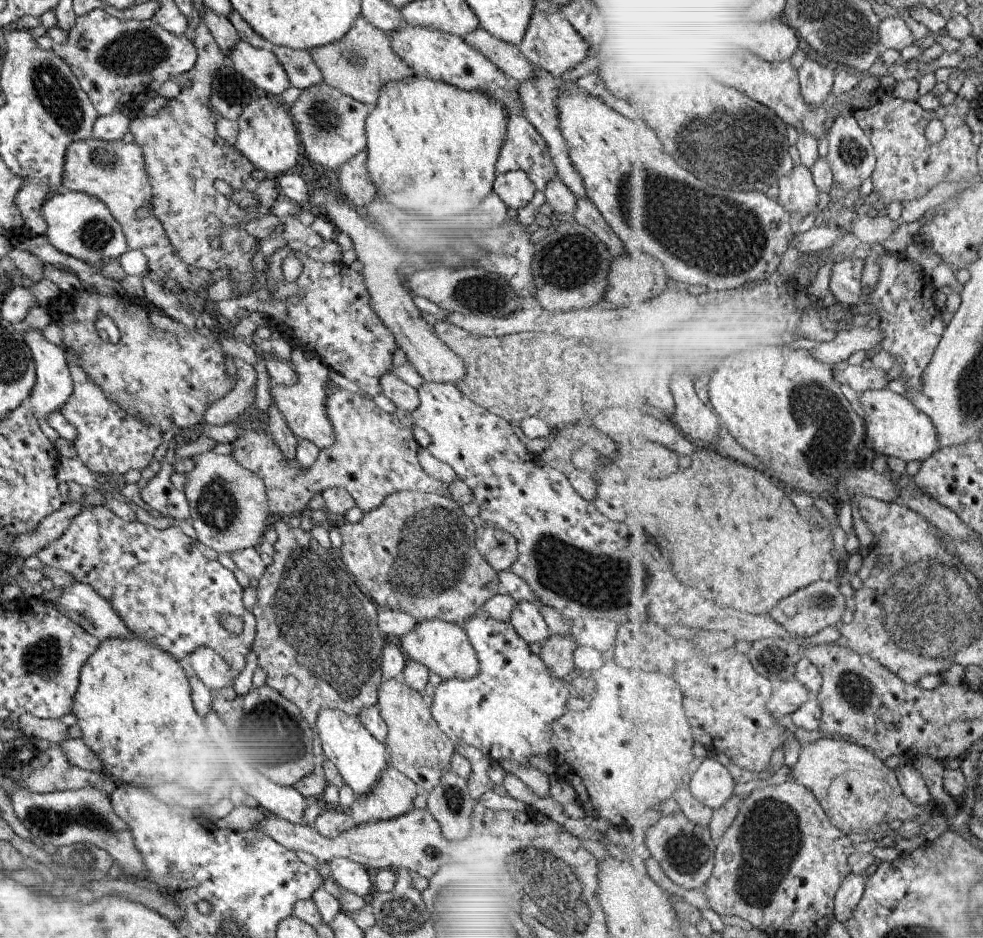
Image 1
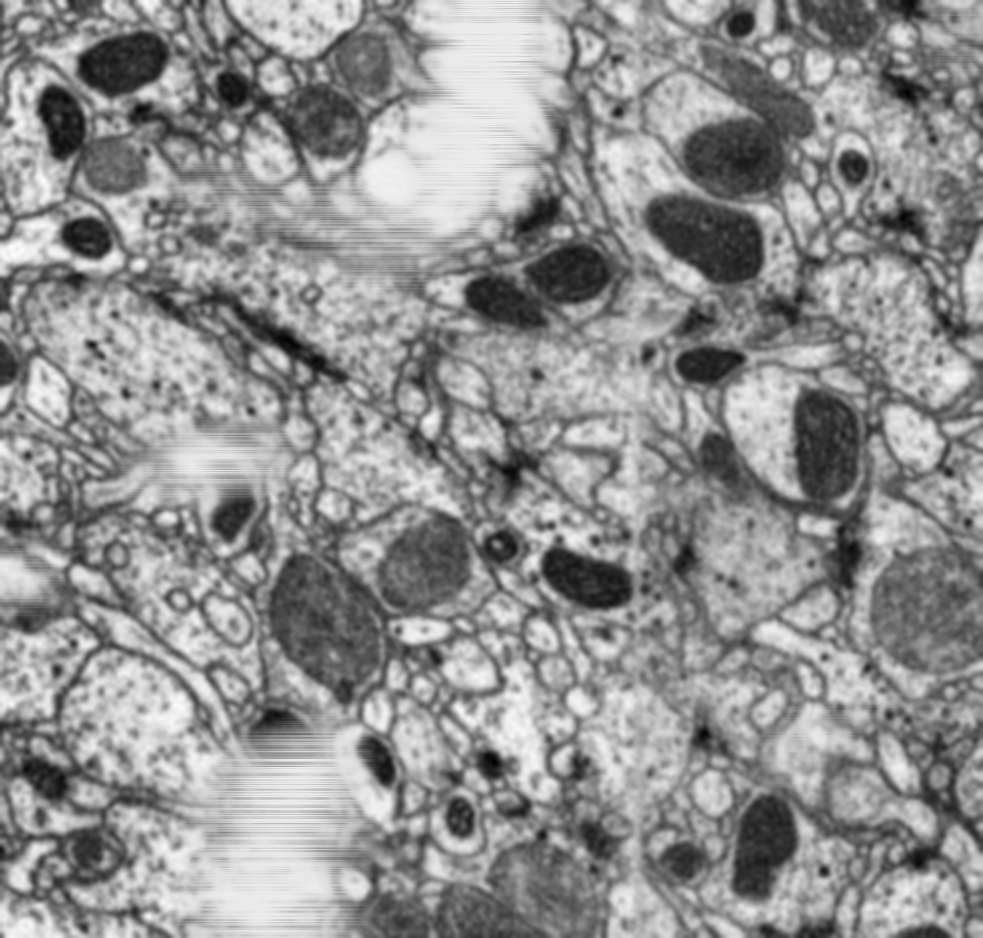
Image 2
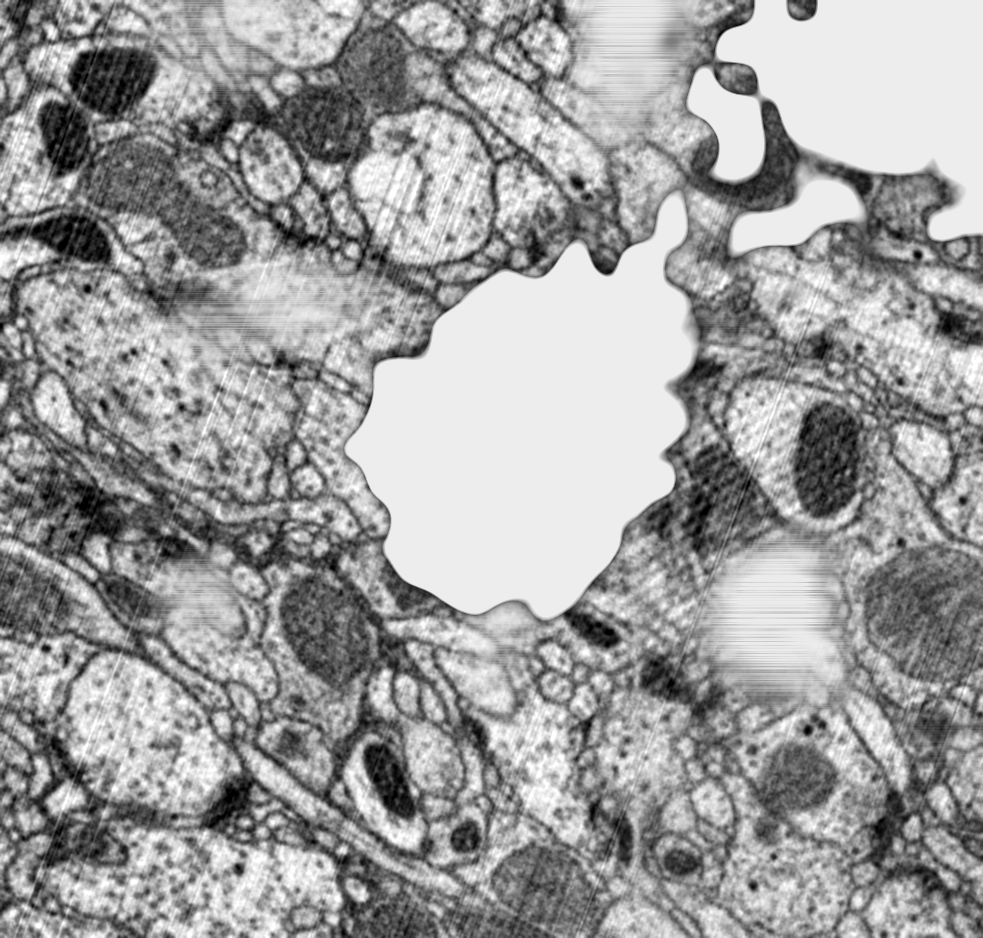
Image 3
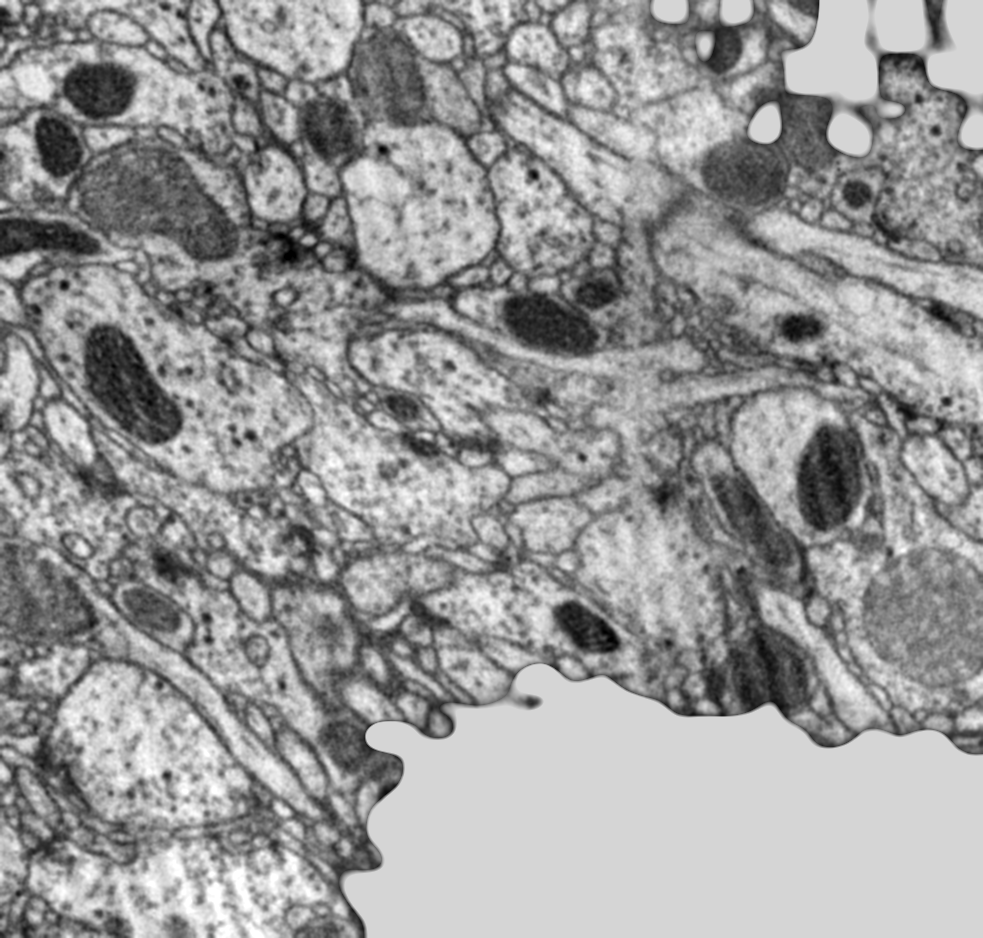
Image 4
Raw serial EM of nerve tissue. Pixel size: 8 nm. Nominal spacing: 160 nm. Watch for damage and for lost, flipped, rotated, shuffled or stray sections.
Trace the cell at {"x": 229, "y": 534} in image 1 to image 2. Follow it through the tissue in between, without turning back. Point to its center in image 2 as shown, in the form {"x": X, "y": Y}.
{"x": 173, "y": 388}

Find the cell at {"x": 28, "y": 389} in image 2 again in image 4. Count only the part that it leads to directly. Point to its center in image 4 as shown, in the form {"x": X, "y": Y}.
{"x": 71, "y": 433}

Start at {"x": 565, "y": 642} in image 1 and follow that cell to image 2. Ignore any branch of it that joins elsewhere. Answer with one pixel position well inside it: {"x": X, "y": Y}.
{"x": 554, "y": 672}

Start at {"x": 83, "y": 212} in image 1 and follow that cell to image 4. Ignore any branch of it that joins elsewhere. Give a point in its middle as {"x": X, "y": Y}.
{"x": 8, "y": 244}

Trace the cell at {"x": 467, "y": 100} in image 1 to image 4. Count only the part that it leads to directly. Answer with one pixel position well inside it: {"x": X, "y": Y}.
{"x": 420, "y": 206}

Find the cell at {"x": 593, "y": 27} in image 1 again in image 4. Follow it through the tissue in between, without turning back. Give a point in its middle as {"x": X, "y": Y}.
{"x": 584, "y": 85}

